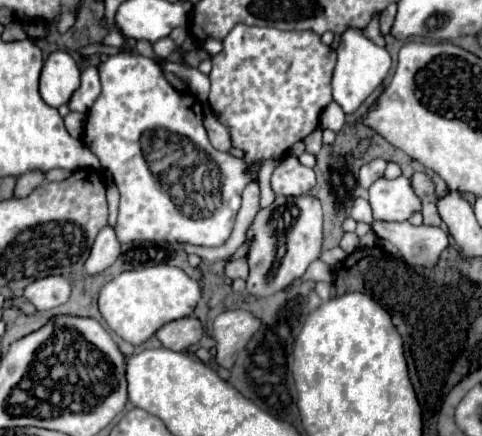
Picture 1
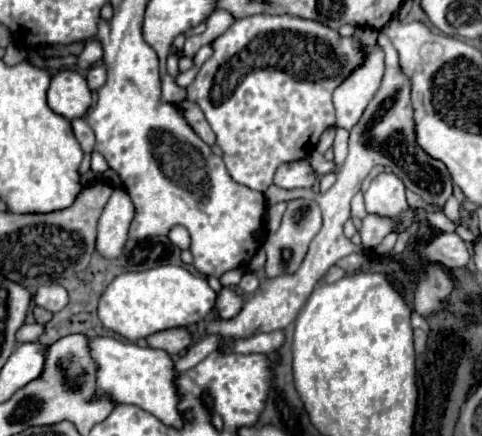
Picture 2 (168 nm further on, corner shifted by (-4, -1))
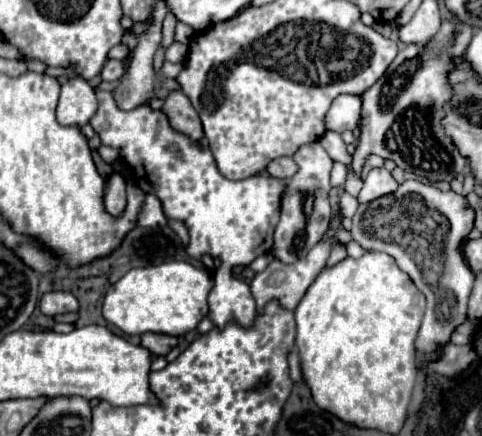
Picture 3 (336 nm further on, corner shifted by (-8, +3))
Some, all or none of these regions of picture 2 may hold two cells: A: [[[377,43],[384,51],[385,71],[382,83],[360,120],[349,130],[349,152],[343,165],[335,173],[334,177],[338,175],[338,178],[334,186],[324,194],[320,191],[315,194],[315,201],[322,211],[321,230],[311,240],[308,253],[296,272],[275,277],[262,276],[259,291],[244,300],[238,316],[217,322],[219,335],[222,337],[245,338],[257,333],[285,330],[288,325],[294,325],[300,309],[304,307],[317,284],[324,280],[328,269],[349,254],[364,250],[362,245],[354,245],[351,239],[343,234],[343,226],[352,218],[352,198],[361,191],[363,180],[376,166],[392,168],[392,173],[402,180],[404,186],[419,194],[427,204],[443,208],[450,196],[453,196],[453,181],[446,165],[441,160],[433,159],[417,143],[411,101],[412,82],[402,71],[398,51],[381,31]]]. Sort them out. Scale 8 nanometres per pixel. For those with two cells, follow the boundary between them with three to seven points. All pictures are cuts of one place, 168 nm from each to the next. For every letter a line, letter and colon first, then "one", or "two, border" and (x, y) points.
A: one

